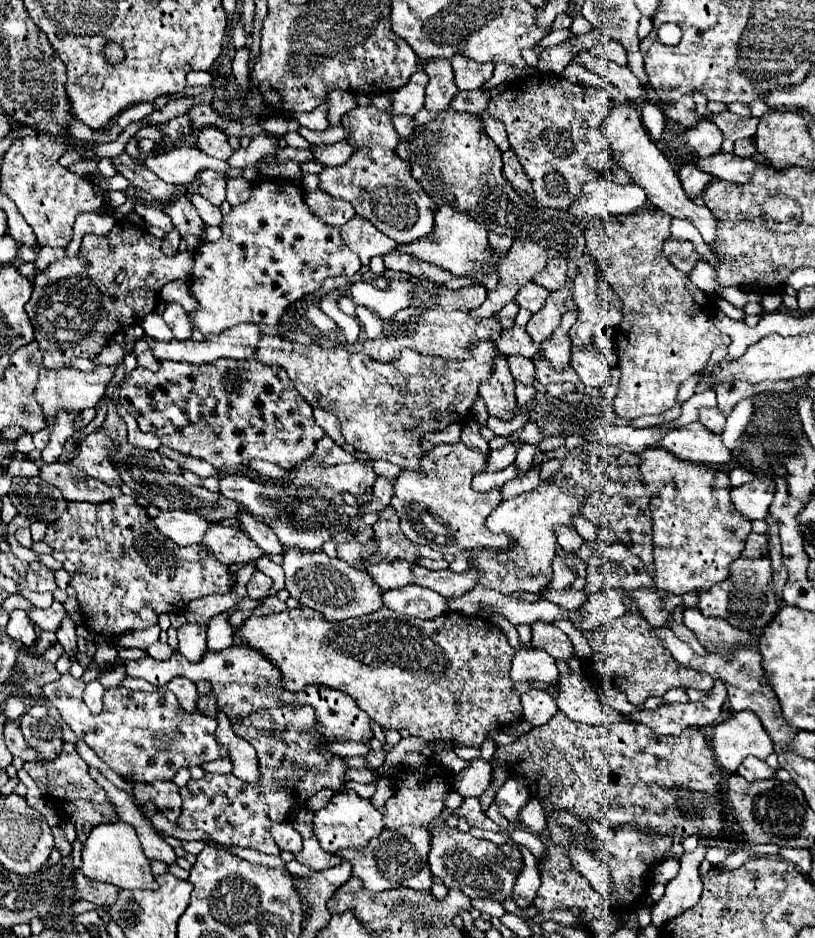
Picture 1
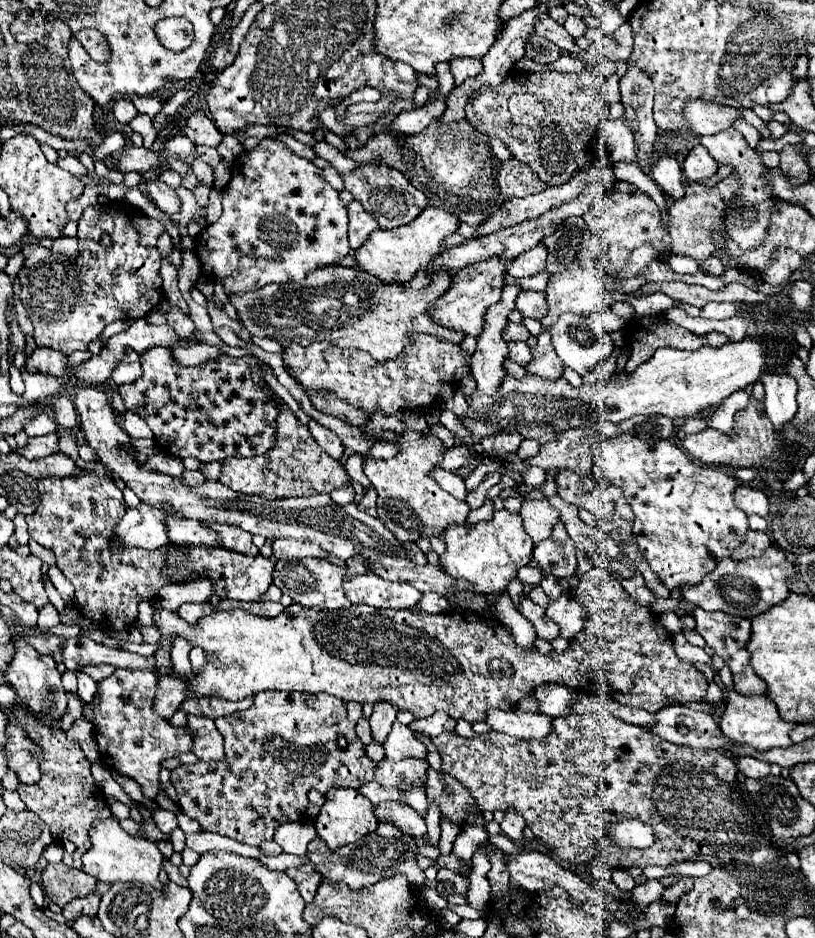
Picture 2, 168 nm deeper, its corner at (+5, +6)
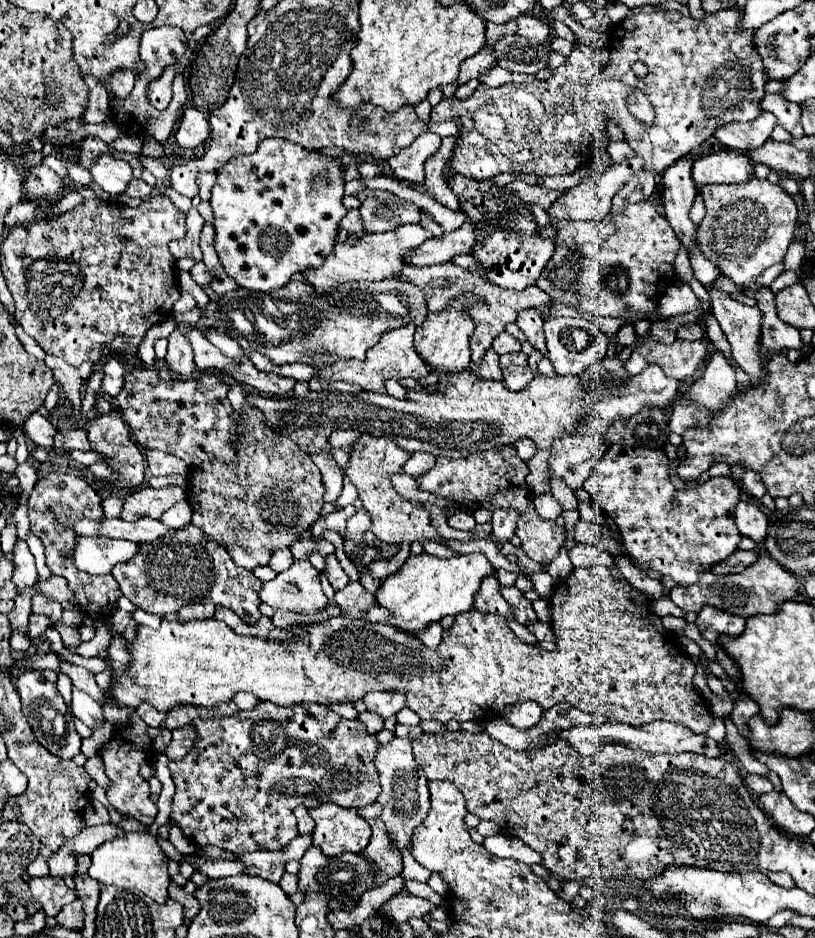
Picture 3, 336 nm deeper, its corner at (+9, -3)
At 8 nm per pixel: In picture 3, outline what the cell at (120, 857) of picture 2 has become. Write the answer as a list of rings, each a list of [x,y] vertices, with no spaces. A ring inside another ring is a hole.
[[[161,753],[157,755],[154,763],[155,776],[162,784],[162,790],[157,802],[159,812],[154,823],[147,829],[143,829],[143,831],[125,833],[121,837],[113,837],[113,839],[105,841],[103,845],[99,845],[91,853],[91,861],[93,863],[89,867],[89,877],[99,881],[101,885],[115,885],[119,889],[139,889],[141,893],[145,893],[147,897],[151,897],[157,903],[165,903],[167,901],[167,887],[169,887],[169,881],[171,881],[169,871],[167,871],[169,859],[165,857],[165,853],[161,851],[161,847],[157,843],[159,827],[169,821],[172,798],[175,793],[175,786],[170,785],[169,762],[168,757]]]

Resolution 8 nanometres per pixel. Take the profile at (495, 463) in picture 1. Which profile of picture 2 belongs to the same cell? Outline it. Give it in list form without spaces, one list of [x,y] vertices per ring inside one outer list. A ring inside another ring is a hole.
[[[461,444],[461,446],[449,448],[449,450],[445,450],[445,456],[443,456],[443,462],[439,464],[439,468],[455,472],[461,464],[465,464],[465,460],[473,460],[473,456],[477,456],[477,452],[471,450],[469,446]]]

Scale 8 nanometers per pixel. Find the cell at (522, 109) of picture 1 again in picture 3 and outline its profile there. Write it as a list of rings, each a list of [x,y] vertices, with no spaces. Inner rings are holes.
[[[575,45],[565,63],[557,67],[547,81],[507,83],[497,89],[479,85],[479,89],[475,89],[475,93],[465,101],[457,97],[441,99],[441,103],[433,107],[433,121],[449,121],[453,117],[461,121],[457,149],[453,151],[453,157],[449,161],[451,169],[471,179],[491,179],[499,173],[535,173],[539,177],[573,173],[583,165],[583,153],[587,151],[587,147],[597,139],[601,131],[607,129],[607,117],[601,115],[601,111],[593,109],[587,101],[587,83],[599,71],[603,71],[601,55],[587,45]]]

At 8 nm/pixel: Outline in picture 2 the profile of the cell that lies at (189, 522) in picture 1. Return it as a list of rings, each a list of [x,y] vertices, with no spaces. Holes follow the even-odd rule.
[[[141,502],[137,508],[127,508],[123,520],[115,530],[113,540],[145,550],[165,546],[169,544],[169,536],[165,532],[167,518],[169,518],[167,512],[161,512]]]

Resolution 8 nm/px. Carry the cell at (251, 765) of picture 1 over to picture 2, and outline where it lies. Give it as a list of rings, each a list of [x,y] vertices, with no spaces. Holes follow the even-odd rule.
[[[189,716],[187,718],[187,728],[195,732],[191,752],[199,760],[205,760],[205,762],[209,762],[209,760],[225,760],[221,732],[217,732],[213,720],[205,720],[205,716]]]

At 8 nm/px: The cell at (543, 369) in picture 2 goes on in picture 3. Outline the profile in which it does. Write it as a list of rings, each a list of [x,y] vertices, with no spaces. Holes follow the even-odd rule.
[[[503,367],[503,385],[511,391],[521,391],[535,375],[529,367]]]

